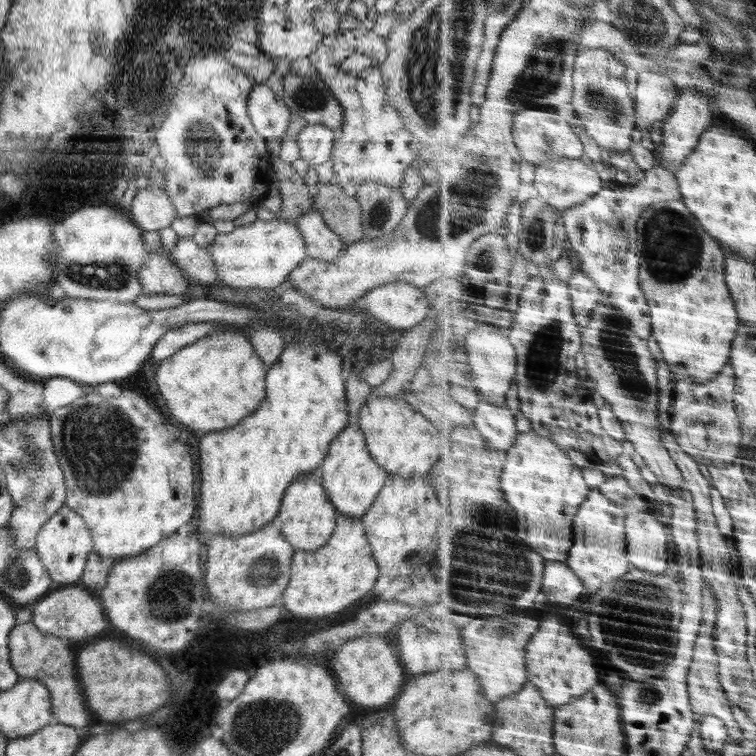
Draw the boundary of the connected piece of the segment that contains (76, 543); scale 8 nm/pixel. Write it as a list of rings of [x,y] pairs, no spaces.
[[[65,504],[43,524],[42,529],[38,532],[34,550],[54,584],[68,586],[79,584],[88,556],[93,552],[93,547],[94,540],[86,523],[76,511]]]

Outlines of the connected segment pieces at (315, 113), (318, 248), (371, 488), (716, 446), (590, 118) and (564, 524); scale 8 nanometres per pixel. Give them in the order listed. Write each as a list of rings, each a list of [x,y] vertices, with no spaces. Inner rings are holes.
[[[311,72],[308,76],[296,76],[296,74],[288,73],[282,80],[282,100],[286,104],[291,115],[301,117],[307,124],[323,125],[326,128],[334,130],[343,125],[343,115],[337,98],[326,87],[322,80]]]
[[[310,210],[298,217],[295,222],[302,238],[304,238],[308,257],[326,261],[334,260],[340,255],[340,251],[346,247],[339,236],[326,226],[318,211]]]
[[[356,422],[347,425],[330,442],[328,452],[317,473],[337,512],[360,518],[372,506],[390,475],[370,456],[364,441],[364,433]]]
[[[732,361],[726,364],[726,368],[718,374],[714,380],[701,383],[694,377],[684,377],[678,380],[676,392],[673,392],[673,401],[670,412],[674,410],[674,432],[680,438],[680,444],[696,456],[696,458],[706,458],[706,460],[720,460],[720,462],[734,462],[740,454],[740,444],[742,444],[742,428],[740,428],[740,418],[736,412],[736,370]],[[686,426],[692,426],[690,436]],[[696,428],[702,428],[706,432],[694,432]],[[708,442],[708,444],[702,444]]]
[[[590,48],[580,53],[578,66],[573,74],[576,80],[576,96],[571,108],[584,122],[590,134],[597,139],[604,152],[608,152],[609,155],[633,148],[632,134],[638,128],[636,98],[630,96],[626,82],[628,67],[622,59],[618,59],[609,50]]]
[[[534,430],[522,432],[514,448],[508,452],[502,489],[505,490],[506,499],[523,518],[521,538],[526,539],[546,560],[566,562],[574,546],[578,510],[592,492],[592,486],[584,478],[584,470],[576,466],[552,438],[540,436]]]

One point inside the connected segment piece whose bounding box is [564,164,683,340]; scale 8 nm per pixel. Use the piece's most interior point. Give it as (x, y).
(604, 230)

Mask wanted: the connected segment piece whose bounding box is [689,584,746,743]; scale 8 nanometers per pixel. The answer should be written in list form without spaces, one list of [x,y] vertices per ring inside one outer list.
[[[703,586],[704,596],[704,622],[702,622],[702,630],[700,630],[700,638],[696,644],[696,656],[694,656],[694,664],[689,674],[689,693],[691,696],[691,703],[695,712],[696,719],[701,723],[704,722],[704,717],[708,713],[723,718],[728,725],[730,741],[744,742],[744,730],[740,726],[740,722],[734,718],[734,710],[732,710],[731,700],[728,698],[727,692],[720,680],[720,658],[716,652],[716,638],[712,636],[716,632],[716,624],[718,624],[718,612],[720,612],[720,603],[716,599],[715,591],[711,586]]]

